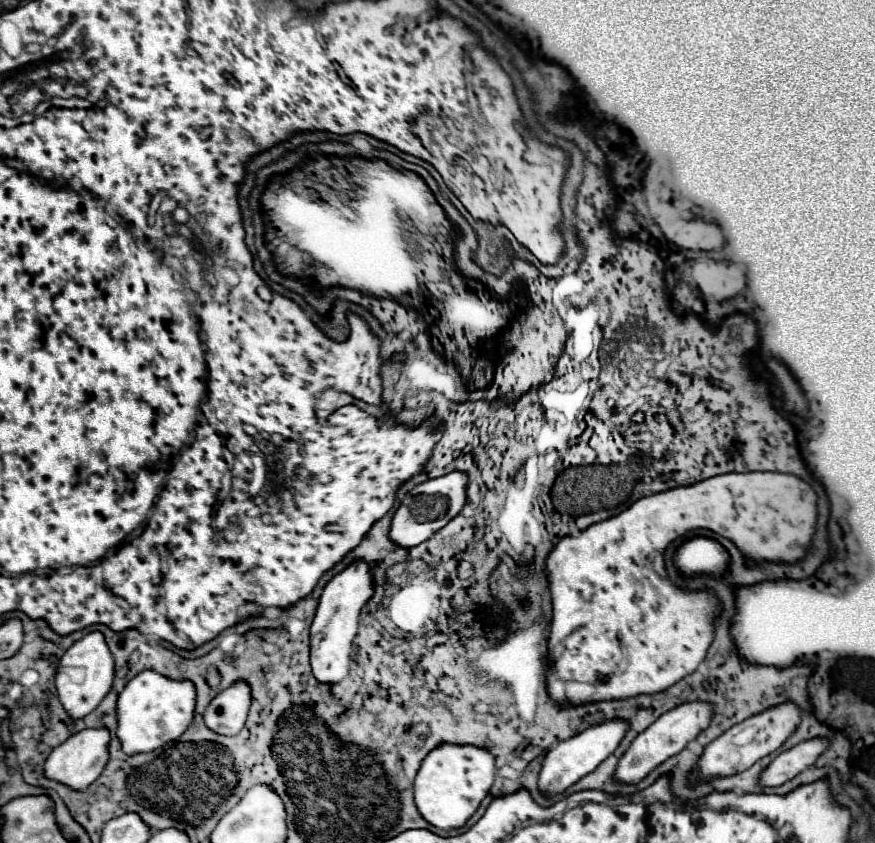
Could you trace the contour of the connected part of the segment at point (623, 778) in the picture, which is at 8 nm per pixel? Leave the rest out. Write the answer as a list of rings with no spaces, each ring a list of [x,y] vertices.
[[[688,702],[688,704],[676,706],[674,710],[662,714],[662,718],[658,718],[642,734],[638,734],[638,738],[634,738],[630,748],[622,754],[616,766],[616,772],[614,772],[614,780],[618,784],[642,782],[656,766],[660,766],[670,756],[678,754],[680,750],[684,750],[688,742],[692,742],[702,730],[706,730],[710,724],[710,718],[712,718],[712,706],[706,702]]]

